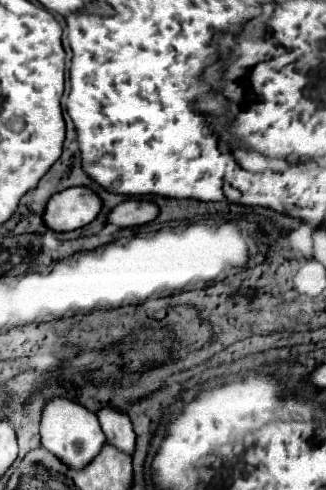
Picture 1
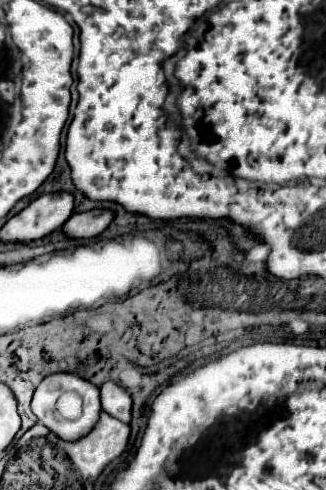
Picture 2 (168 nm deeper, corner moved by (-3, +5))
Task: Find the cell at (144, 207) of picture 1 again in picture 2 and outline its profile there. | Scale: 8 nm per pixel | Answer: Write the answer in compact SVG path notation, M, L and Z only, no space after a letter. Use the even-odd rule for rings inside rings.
M106 209L74 213L66 219L60 231L70 239L92 239L92 237L98 237L110 225L112 217L114 213Z

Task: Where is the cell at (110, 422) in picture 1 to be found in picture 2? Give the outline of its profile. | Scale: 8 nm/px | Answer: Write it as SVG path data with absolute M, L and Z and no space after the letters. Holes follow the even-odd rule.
M114 381L102 383L100 393L102 393L102 409L112 417L130 423L130 409L132 409L130 393Z

